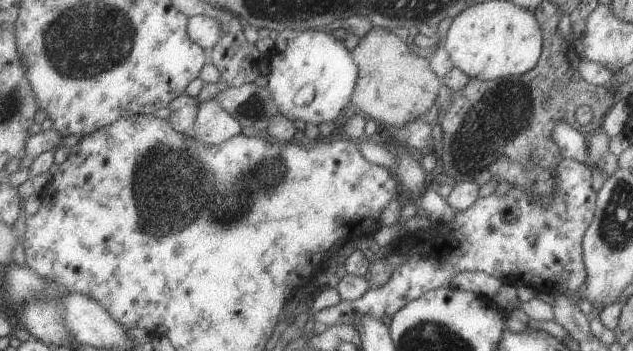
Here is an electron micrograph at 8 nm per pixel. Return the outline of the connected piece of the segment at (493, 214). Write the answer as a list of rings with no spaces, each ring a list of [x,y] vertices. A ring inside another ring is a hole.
[[[564,158],[556,166],[556,194],[550,206],[544,210],[540,207],[544,201],[539,196],[532,196],[520,188],[510,188],[504,195],[494,197],[489,195],[476,198],[465,210],[454,210],[454,217],[446,223],[435,223],[431,230],[424,229],[415,233],[407,233],[397,239],[394,253],[408,257],[402,265],[393,269],[389,278],[375,290],[366,291],[362,296],[352,301],[340,300],[336,305],[321,309],[314,315],[316,323],[325,326],[334,324],[353,325],[355,316],[369,315],[379,319],[382,315],[392,315],[406,302],[420,297],[425,291],[436,288],[446,288],[456,273],[483,271],[494,276],[502,283],[526,285],[537,293],[566,294],[573,296],[583,285],[585,267],[582,259],[581,237],[592,221],[595,210],[595,195],[590,187],[590,167],[576,160]]]

